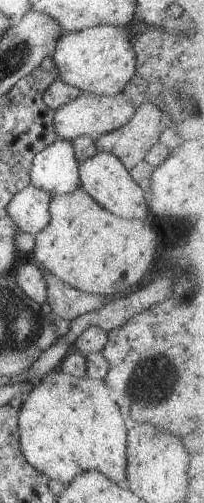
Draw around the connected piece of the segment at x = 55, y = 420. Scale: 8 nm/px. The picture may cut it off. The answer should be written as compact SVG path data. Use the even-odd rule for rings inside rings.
M54 370L44 376L44 379L33 384L31 390L27 393L24 401L19 408L19 422L18 422L18 435L22 453L27 459L27 462L37 469L42 475L45 475L49 480L56 479L61 481L65 486L69 484L75 477L78 477L82 472L96 470L103 473L108 479L114 480L116 483L125 483L126 477L126 464L127 464L127 430L126 423L124 422L126 416L118 409L118 405L112 401L110 391L106 387L104 379L94 379L91 377L73 376L65 374L62 371Z

